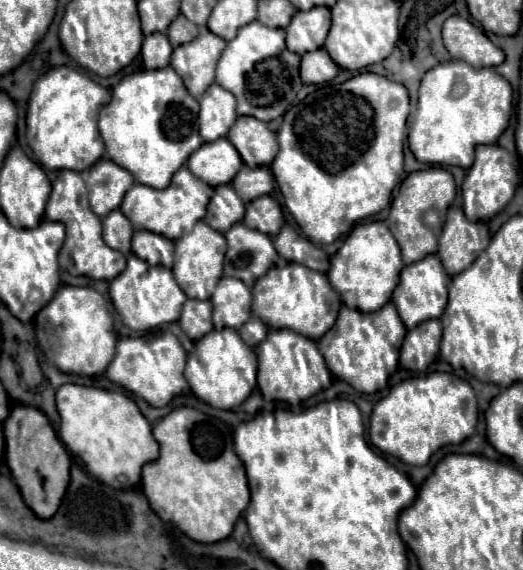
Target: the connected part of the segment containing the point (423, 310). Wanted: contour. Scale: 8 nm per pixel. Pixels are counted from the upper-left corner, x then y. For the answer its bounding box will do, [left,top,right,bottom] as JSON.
[391,254,449,330]

